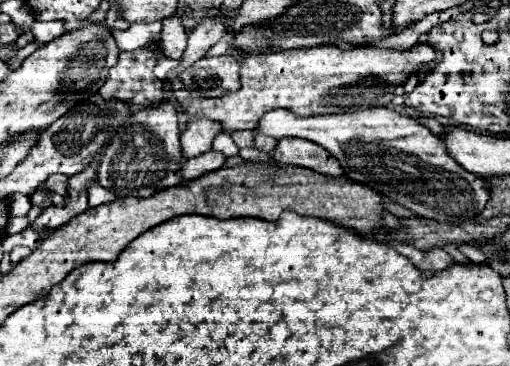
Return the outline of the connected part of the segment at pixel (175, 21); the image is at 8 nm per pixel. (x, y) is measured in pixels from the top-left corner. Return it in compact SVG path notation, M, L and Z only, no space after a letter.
M178 16L162 20L162 34L160 34L160 48L166 58L180 60L182 52L186 50L186 32L182 20Z

